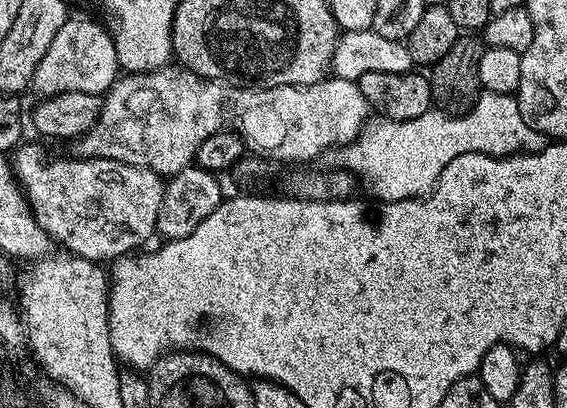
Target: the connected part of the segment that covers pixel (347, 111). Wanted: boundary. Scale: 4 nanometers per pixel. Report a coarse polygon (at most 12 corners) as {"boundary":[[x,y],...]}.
{"boundary":[[123,74],[79,158],[170,178],[235,132],[268,162],[353,143],[353,80],[253,88]]}

